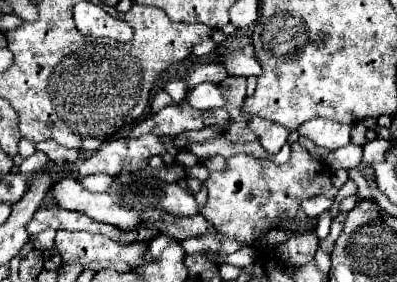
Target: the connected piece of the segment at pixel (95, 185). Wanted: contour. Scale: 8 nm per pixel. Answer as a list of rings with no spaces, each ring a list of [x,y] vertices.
[[[93,174],[93,176],[85,176],[81,180],[81,184],[89,192],[107,192],[107,188],[113,184],[113,176],[109,176],[109,174]]]

